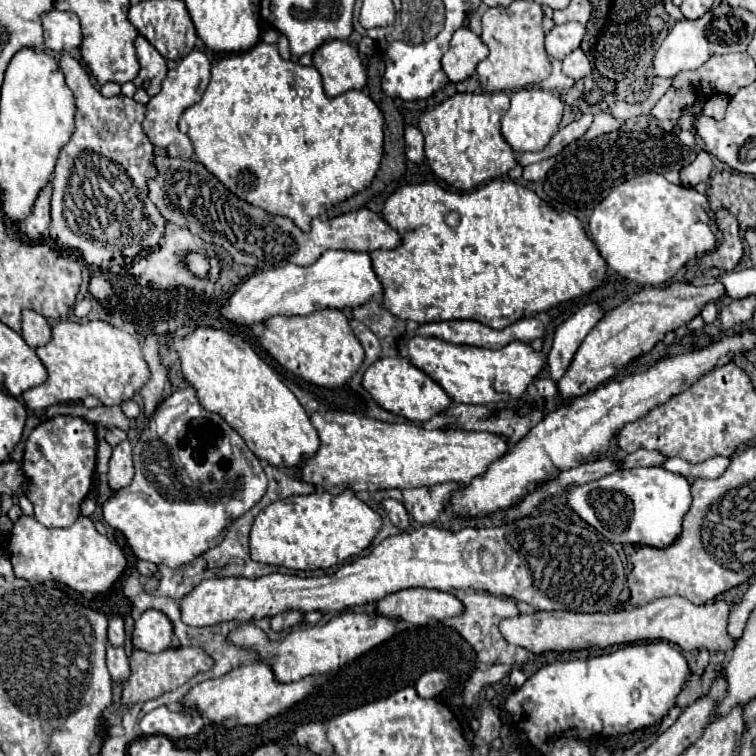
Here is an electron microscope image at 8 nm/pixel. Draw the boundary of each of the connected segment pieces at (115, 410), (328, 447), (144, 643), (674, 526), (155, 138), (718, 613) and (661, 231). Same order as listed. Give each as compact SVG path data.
M98 405L94 409L84 409L80 413L76 413L92 423L98 423L102 425L104 429L110 429L110 427L118 427L122 431L128 431L130 429L130 419L120 411L120 407L106 407L106 405Z
M326 409L326 413L314 411L310 419L318 431L320 447L296 467L294 477L332 495L340 495L346 489L354 493L374 493L382 489L428 487L446 481L464 485L474 477L484 475L488 465L508 449L506 439L492 433L426 431L412 423L382 423L356 413L332 409Z
M148 609L136 619L132 633L134 649L146 653L160 653L168 649L170 643L172 643L172 623L164 613Z
M638 467L638 469L622 469L614 475L604 475L602 479L572 485L568 487L568 507L590 527L602 533L610 543L622 545L650 545L650 547L666 547L678 539L682 531L682 519L690 507L690 485L686 477L678 473L670 473L664 467Z
M198 49L190 51L184 59L180 59L180 63L174 69L168 71L166 79L162 81L162 91L148 101L146 119L142 123L144 133L148 135L152 145L156 145L160 149L166 149L166 153L170 157L190 159L194 155L190 139L184 133L180 133L180 129L178 129L178 119L180 119L180 115L184 113L186 107L194 105L202 97L204 89L208 87L208 81L210 81L210 61Z
M662 597L648 605L634 609L620 609L610 613L572 613L572 611L538 611L530 615L506 617L500 621L498 629L502 637L516 647L524 647L530 653L546 651L578 651L588 647L606 649L610 645L634 643L634 641L654 641L664 639L676 643L684 651L708 649L730 651L734 641L726 633L730 605L724 599L710 601L706 605L692 605L682 597Z
M646 173L612 189L594 209L588 225L590 237L612 271L640 285L660 287L688 261L714 249L716 237L708 227L706 205L706 195L696 189L672 185L662 175Z

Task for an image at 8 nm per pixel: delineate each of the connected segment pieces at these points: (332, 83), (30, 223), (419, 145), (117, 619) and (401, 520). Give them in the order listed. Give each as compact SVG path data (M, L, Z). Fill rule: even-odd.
M326 41L314 51L312 65L320 71L328 97L336 97L352 89L364 89L368 83L366 67L362 65L360 53L348 41Z
M48 183L36 197L32 213L24 219L24 233L28 239L38 241L48 237L48 223L50 223L50 197L52 197L52 183Z
M406 127L406 157L414 163L424 163L424 139L416 127Z
M120 615L110 617L108 625L108 641L112 645L124 645L124 619Z
M386 499L386 501L382 501L382 507L386 509L386 513L388 513L388 517L390 517L394 527L398 527L400 531L408 531L410 529L410 519L408 519L408 513L406 513L402 503Z

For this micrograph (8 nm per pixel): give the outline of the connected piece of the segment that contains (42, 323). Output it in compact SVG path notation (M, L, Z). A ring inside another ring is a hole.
M24 309L20 335L30 347L38 347L38 345L50 341L50 323L40 313Z

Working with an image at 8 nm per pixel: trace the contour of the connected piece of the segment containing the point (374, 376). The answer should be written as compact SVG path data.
M382 357L374 361L362 375L362 387L370 393L370 397L384 409L394 415L406 417L410 421L428 421L430 417L442 413L452 401L442 391L438 383L434 383L428 375L418 371L414 365L410 365L404 357Z

